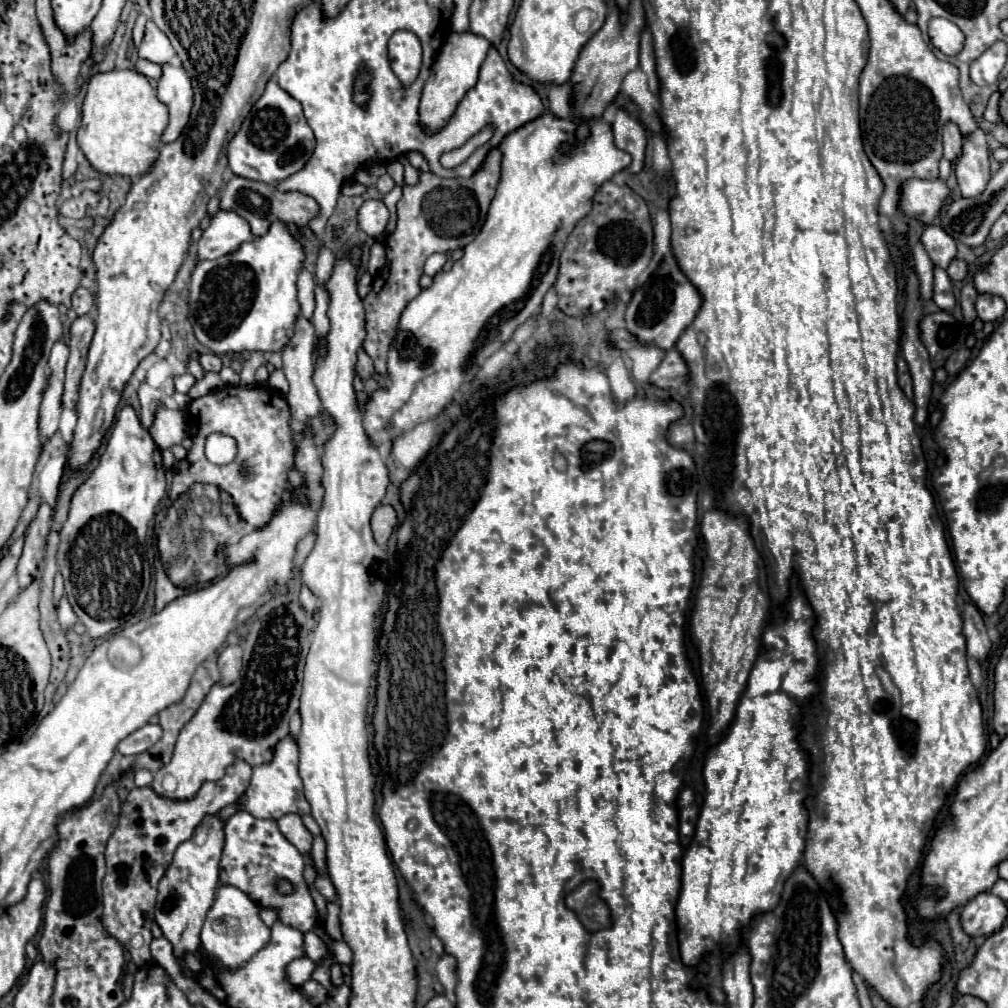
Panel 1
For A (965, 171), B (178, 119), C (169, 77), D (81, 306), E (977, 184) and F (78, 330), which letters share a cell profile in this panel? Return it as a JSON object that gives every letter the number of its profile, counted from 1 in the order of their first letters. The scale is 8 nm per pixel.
{"A":1,"B":2,"C":2,"D":3,"E":1,"F":4}

